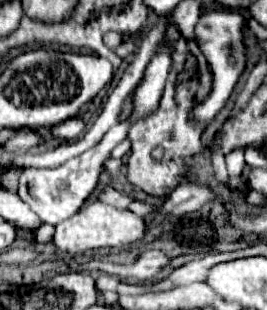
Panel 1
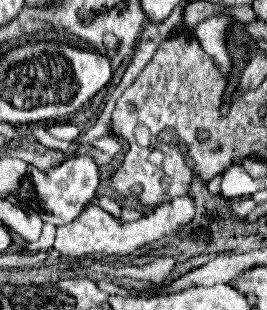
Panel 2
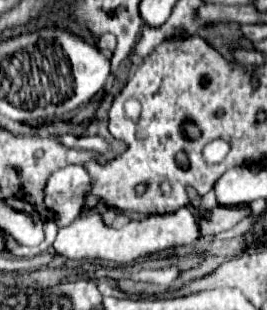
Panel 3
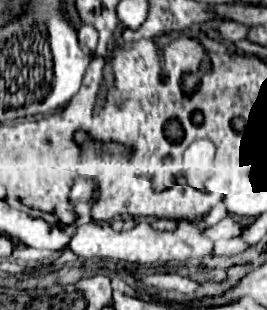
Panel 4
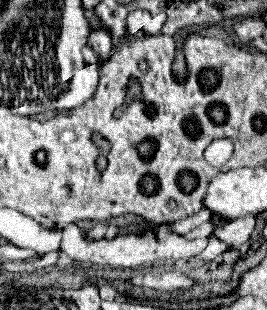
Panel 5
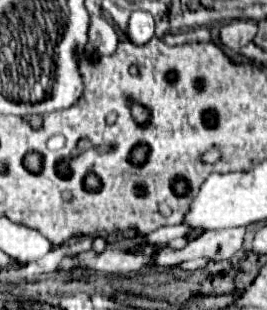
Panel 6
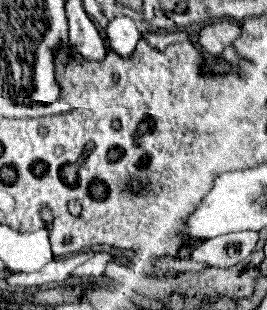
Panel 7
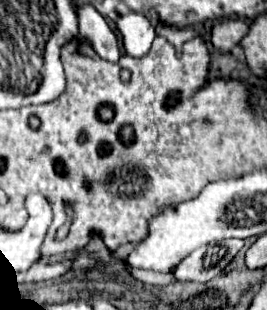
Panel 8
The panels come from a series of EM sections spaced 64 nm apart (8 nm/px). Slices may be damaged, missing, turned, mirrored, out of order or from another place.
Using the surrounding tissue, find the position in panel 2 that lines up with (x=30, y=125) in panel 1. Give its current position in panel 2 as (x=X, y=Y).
(x=30, y=125)

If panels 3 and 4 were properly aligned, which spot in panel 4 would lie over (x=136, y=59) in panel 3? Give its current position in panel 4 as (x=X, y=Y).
(x=118, y=55)

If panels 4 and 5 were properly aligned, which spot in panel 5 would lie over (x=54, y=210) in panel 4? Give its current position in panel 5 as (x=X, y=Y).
(x=44, y=204)

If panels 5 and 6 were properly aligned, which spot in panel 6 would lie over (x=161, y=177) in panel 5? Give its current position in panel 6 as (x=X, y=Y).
(x=155, y=181)

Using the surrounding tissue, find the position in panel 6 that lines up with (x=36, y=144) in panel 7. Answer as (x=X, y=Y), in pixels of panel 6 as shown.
(x=29, y=138)

